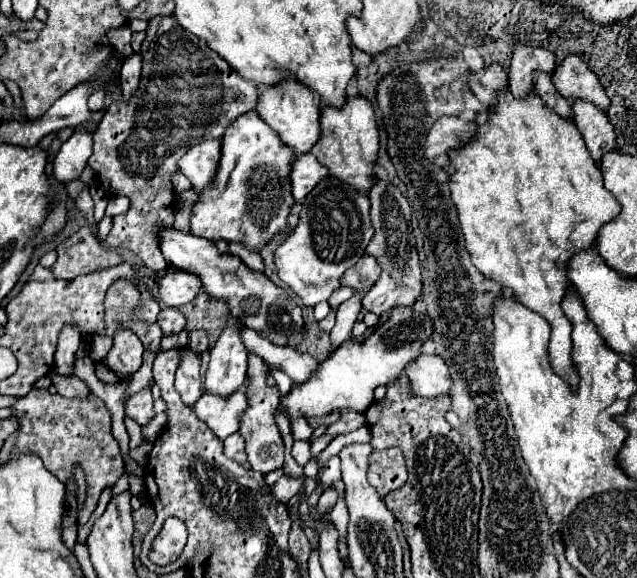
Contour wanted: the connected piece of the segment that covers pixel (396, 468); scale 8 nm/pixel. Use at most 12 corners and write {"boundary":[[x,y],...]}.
{"boundary":[[400,448],[370,454],[368,482],[384,498],[406,482]]}

